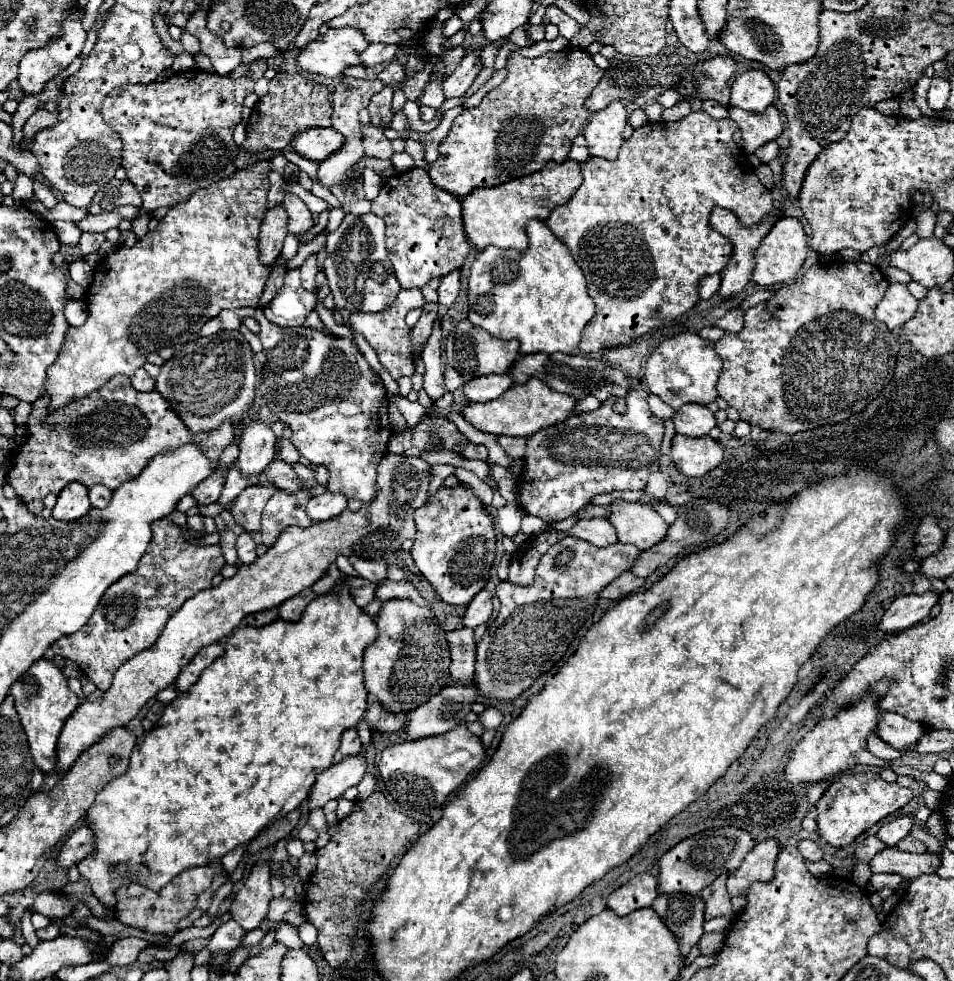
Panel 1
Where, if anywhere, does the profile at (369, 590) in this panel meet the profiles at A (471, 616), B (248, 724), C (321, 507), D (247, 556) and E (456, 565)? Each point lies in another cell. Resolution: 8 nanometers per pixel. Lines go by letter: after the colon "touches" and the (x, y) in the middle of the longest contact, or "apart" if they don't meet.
A: apart
B: touches (352, 594)
C: apart
D: apart
E: apart

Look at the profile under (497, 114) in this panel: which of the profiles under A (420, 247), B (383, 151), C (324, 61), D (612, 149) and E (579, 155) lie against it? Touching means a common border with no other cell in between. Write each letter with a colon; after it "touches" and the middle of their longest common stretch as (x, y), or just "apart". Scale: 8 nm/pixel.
A: touches (440, 187)
B: apart
C: apart
D: touches (587, 123)
E: touches (571, 143)

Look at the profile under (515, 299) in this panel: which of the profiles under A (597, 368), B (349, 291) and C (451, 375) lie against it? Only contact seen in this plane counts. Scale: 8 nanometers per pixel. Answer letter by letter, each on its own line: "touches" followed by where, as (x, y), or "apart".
A: touches (549, 353)
B: apart
C: apart

